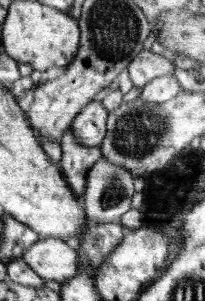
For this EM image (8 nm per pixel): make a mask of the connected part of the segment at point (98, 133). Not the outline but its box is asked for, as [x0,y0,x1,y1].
[71,101,108,147]

